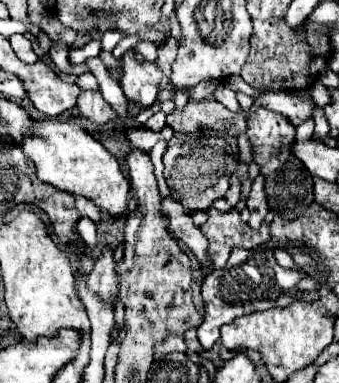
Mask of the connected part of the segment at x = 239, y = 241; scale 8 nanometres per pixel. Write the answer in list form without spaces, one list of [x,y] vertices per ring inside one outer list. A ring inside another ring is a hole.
[[[215,207],[207,211],[207,221],[199,229],[205,233],[209,241],[207,247],[209,265],[205,265],[203,271],[217,271],[225,267],[233,247],[255,249],[273,241],[269,223],[261,223],[259,229],[251,229],[247,223],[239,219],[237,211],[221,213]]]

